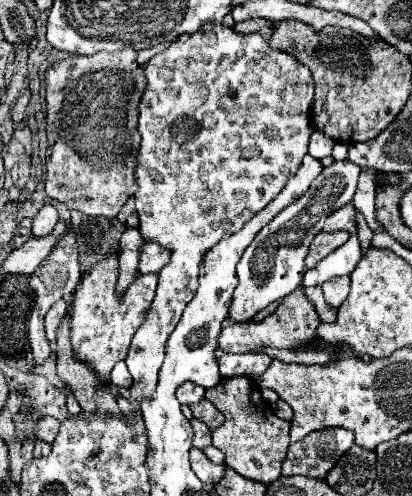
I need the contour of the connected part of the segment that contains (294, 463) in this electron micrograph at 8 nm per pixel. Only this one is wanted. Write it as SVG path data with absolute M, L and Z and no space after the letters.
M327 428L311 432L299 442L293 442L283 462L283 476L305 472L329 472L335 462L353 446L355 436L345 428Z

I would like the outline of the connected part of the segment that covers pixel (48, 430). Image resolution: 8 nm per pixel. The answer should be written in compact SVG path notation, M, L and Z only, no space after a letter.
M43 416L41 422L39 422L39 426L37 426L37 438L53 444L53 440L55 440L55 436L57 436L57 432L59 432L59 426L61 426L61 424L59 424L55 418Z

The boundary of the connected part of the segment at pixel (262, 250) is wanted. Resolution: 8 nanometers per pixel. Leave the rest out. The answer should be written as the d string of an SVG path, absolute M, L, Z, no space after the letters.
M349 160L333 162L323 168L323 172L313 180L309 190L297 198L293 204L283 208L247 246L243 258L237 264L239 284L235 288L235 298L229 308L229 318L233 322L249 322L257 312L275 300L281 300L293 292L305 274L305 254L309 252L311 240L323 230L329 212L349 204L357 190L357 178L361 168Z

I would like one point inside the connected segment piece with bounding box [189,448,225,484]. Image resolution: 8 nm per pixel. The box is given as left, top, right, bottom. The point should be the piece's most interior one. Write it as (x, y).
(208, 473)

